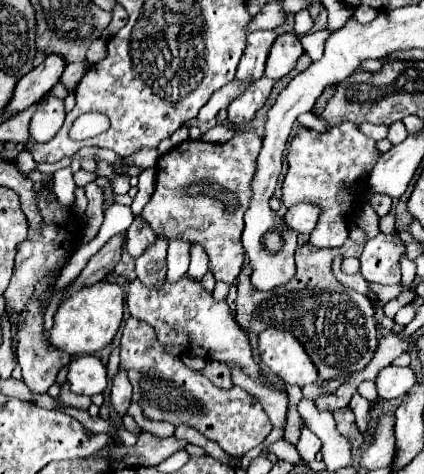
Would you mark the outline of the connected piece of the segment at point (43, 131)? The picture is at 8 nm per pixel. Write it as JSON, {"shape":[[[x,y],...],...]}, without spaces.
{"shape":[[[48,98],[48,102],[42,102],[38,110],[34,112],[30,120],[30,136],[34,142],[44,144],[56,136],[64,122],[64,102],[58,98]]]}

